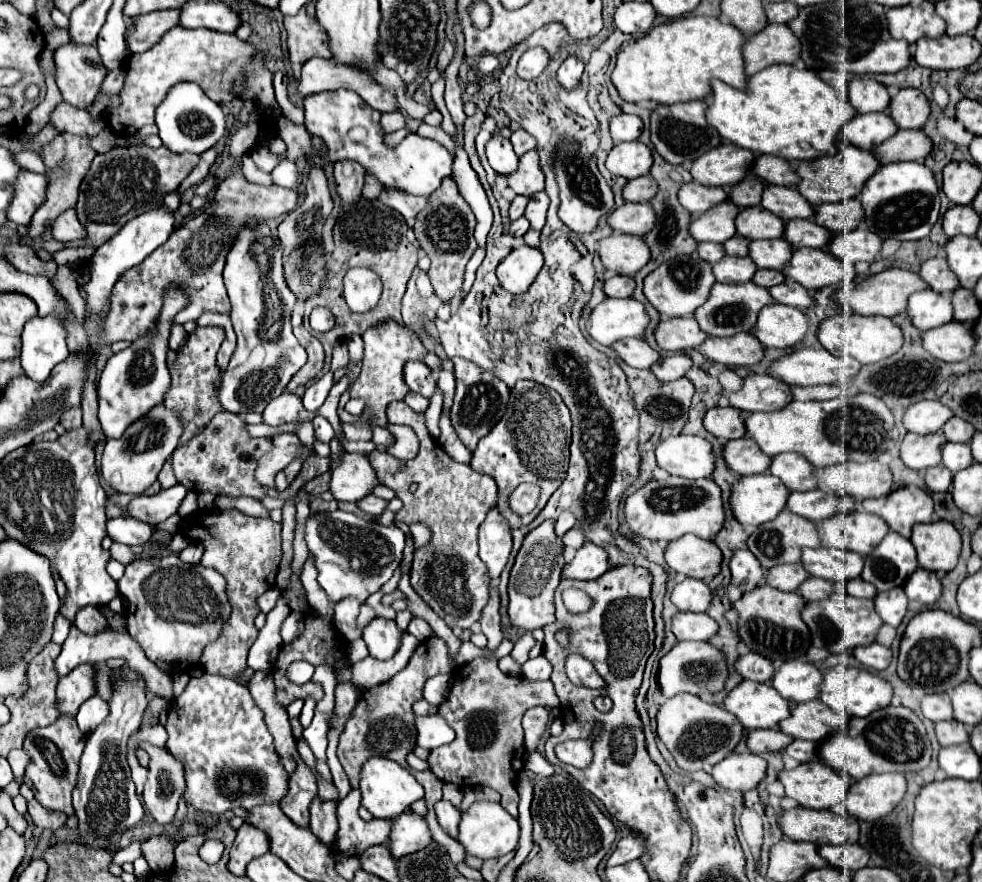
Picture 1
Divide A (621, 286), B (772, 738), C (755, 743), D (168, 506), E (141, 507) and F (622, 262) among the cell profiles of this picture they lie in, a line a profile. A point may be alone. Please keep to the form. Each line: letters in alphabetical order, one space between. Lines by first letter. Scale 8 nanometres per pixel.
A
B C
D E
F

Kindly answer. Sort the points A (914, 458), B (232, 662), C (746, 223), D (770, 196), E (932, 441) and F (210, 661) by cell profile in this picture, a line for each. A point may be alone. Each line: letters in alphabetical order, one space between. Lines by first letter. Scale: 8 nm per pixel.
A E
B F
C
D

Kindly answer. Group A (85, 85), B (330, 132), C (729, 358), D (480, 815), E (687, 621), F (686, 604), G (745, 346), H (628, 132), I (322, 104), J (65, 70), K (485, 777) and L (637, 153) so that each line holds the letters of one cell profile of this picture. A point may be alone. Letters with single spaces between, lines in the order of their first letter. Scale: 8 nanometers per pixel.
A J
B I
C G
D
E
F
H
K
L

